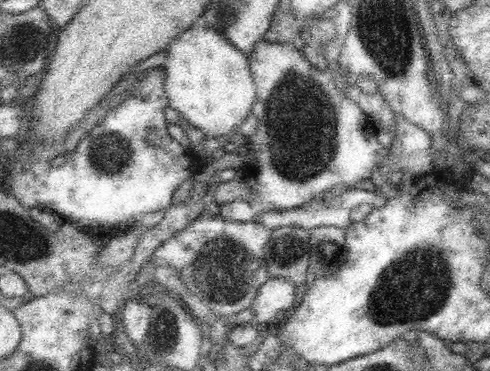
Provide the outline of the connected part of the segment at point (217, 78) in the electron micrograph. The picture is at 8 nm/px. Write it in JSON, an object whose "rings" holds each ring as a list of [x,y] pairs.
{"rings":[[[195,25],[169,45],[165,61],[165,95],[182,120],[212,137],[227,138],[249,117],[257,90],[248,57],[212,29]]]}

